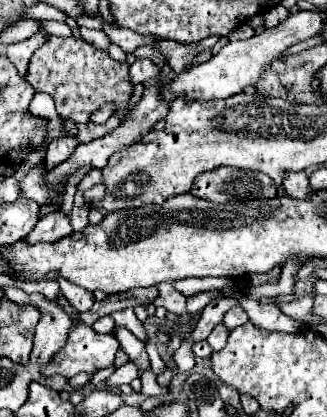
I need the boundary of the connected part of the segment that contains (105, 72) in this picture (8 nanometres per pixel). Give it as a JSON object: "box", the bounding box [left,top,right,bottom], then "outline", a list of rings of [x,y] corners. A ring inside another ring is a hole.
{"box":[26,38,132,122],"outline":[[[50,38],[42,48],[38,48],[30,60],[26,80],[36,92],[46,92],[54,98],[60,116],[74,122],[88,122],[90,114],[98,110],[104,102],[116,102],[118,116],[124,116],[128,100],[132,96],[132,82],[128,76],[128,64],[116,62],[104,50],[96,50],[82,38]]]}

